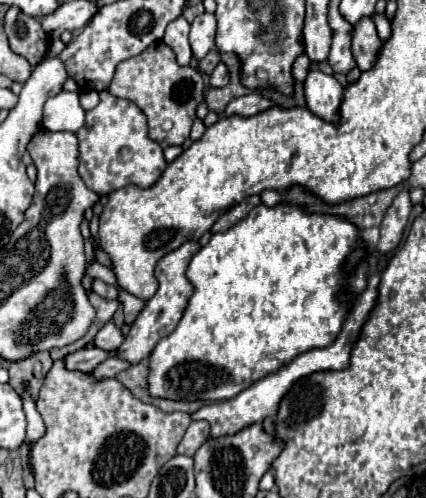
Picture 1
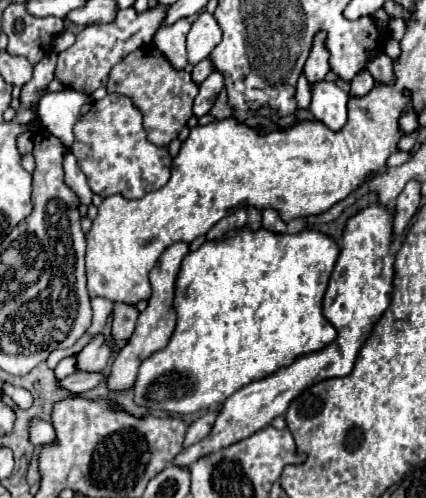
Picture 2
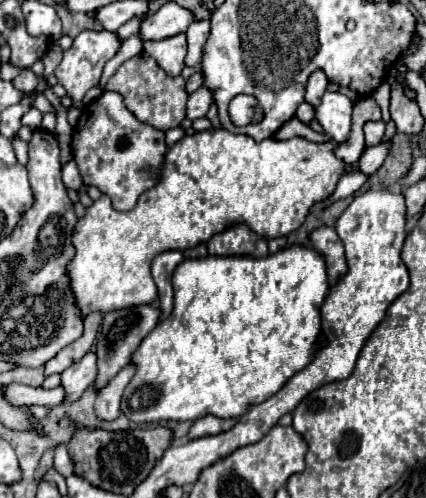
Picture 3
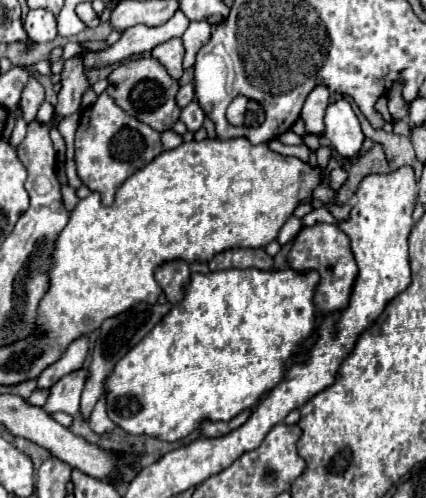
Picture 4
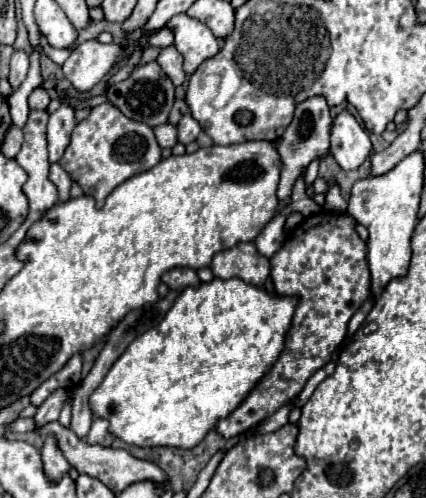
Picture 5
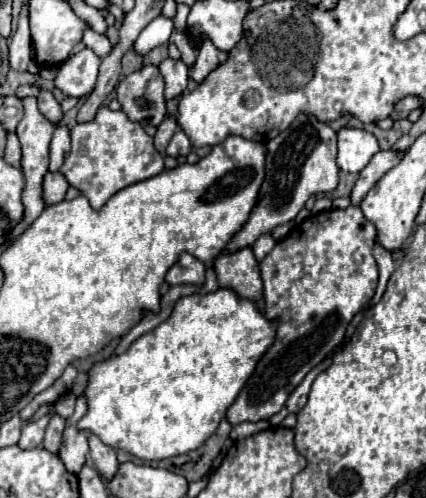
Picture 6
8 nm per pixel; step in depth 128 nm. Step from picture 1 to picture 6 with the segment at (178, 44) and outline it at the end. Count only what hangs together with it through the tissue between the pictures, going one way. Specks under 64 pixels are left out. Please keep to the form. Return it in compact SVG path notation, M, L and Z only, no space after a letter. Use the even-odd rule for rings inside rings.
M166 58L160 64L160 72L162 72L164 82L166 82L166 90L164 90L166 100L178 98L186 92L186 88L188 88L188 68L182 60L176 62L172 58Z

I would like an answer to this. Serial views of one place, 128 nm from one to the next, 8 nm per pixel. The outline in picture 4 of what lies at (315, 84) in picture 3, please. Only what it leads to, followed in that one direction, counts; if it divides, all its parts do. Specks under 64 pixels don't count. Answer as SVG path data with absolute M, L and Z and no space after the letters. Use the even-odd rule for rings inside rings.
M316 86L308 94L304 108L300 112L300 120L306 126L306 134L322 136L322 132L324 132L324 112L326 112L328 104L330 104L330 92L328 92L326 86Z

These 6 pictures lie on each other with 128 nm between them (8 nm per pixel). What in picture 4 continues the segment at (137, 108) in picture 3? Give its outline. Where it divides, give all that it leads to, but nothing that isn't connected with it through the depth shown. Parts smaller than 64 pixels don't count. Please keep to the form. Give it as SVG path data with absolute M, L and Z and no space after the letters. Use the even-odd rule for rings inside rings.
M138 58L128 64L120 64L114 68L114 72L108 76L108 96L114 98L114 102L128 114L138 118L140 122L148 124L150 128L164 132L174 126L174 122L180 116L180 108L176 108L176 92L178 82L172 80L172 76L166 72L166 68L156 58Z

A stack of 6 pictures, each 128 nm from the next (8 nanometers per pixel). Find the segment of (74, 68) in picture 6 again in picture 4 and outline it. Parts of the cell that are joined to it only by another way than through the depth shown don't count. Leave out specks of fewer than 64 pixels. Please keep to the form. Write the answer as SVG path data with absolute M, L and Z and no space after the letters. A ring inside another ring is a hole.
M176 12L176 16L172 16L166 24L156 26L156 28L144 28L144 26L126 28L124 34L122 34L122 38L120 38L118 42L114 42L110 48L106 48L106 50L90 50L90 48L86 48L86 46L82 46L82 44L70 42L70 44L64 46L62 58L52 64L52 72L54 72L54 74L60 74L60 72L64 70L64 62L66 62L68 58L82 58L82 64L84 64L84 70L86 70L86 72L88 72L88 70L96 70L96 68L104 68L104 66L114 66L114 64L118 64L120 60L124 60L124 58L128 58L128 56L132 56L132 54L146 54L146 52L152 52L154 46L158 46L158 44L162 44L162 42L168 42L170 38L180 38L180 36L184 34L184 30L188 28L188 22L190 22L190 20L184 18L182 12Z

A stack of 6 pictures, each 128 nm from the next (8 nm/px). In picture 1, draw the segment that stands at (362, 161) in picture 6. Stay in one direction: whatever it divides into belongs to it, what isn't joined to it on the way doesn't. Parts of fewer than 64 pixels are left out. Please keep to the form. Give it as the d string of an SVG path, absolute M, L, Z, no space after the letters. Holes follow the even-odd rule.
M310 70L304 82L304 92L306 104L316 116L320 116L326 122L340 120L340 104L344 88L334 76L322 74L320 70Z

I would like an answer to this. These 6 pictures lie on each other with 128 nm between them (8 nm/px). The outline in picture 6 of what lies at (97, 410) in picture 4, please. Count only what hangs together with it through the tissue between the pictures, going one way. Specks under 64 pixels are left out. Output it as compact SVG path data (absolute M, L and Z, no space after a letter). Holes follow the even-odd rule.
M88 436L88 444L90 444L90 462L92 462L92 466L100 472L104 482L110 482L118 472L116 452L112 448L108 448L102 440L96 440L96 436Z

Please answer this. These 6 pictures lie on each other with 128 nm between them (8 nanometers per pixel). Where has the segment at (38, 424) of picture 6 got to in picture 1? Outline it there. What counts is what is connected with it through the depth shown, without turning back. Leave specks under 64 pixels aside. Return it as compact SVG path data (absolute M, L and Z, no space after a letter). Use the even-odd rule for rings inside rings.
M108 322L98 334L96 334L96 338L94 338L94 346L96 348L100 348L100 350L106 350L106 352L114 352L114 350L118 350L120 348L120 344L122 344L122 340L124 340L124 334L122 334L122 330L120 328L116 328L114 326L114 322Z

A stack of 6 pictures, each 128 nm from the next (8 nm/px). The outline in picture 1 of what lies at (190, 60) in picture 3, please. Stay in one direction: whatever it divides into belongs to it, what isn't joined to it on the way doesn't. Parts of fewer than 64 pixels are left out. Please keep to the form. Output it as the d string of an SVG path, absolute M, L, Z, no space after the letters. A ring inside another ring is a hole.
M208 12L196 16L190 28L192 56L196 60L204 58L210 52L210 48L214 46L214 38L216 38L216 16Z

